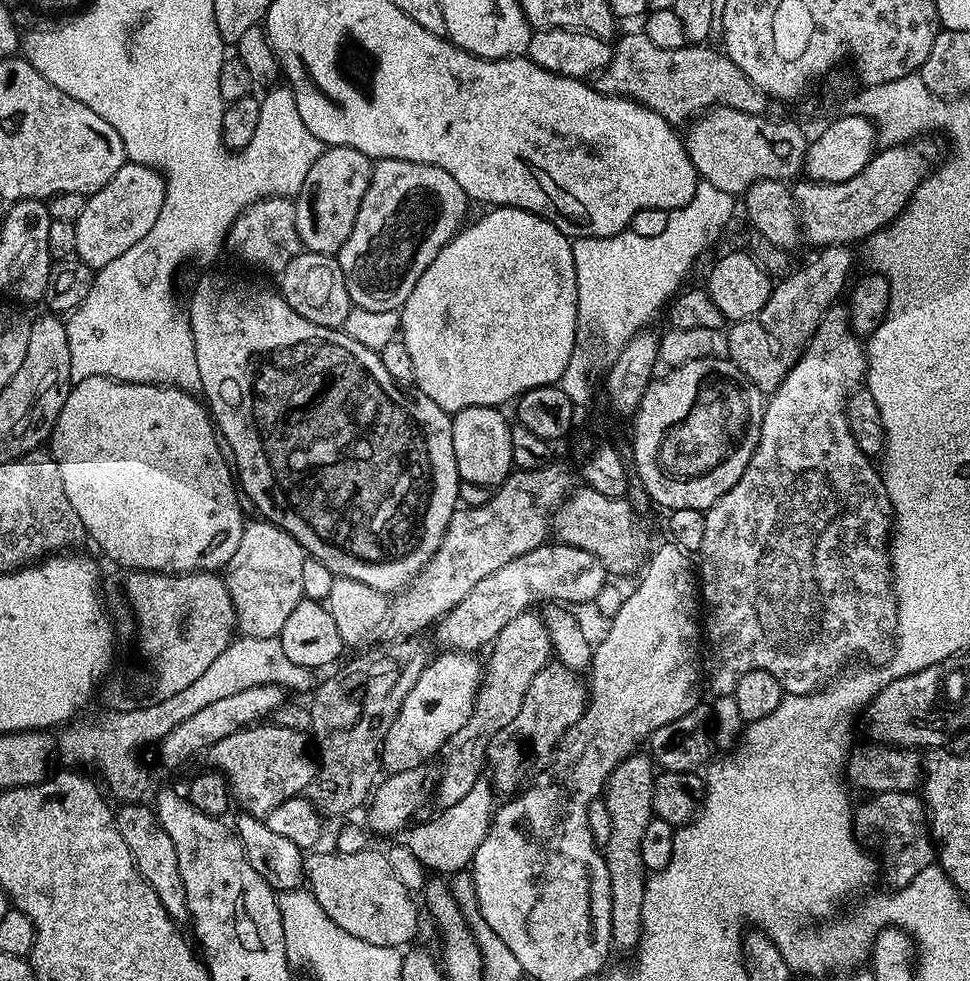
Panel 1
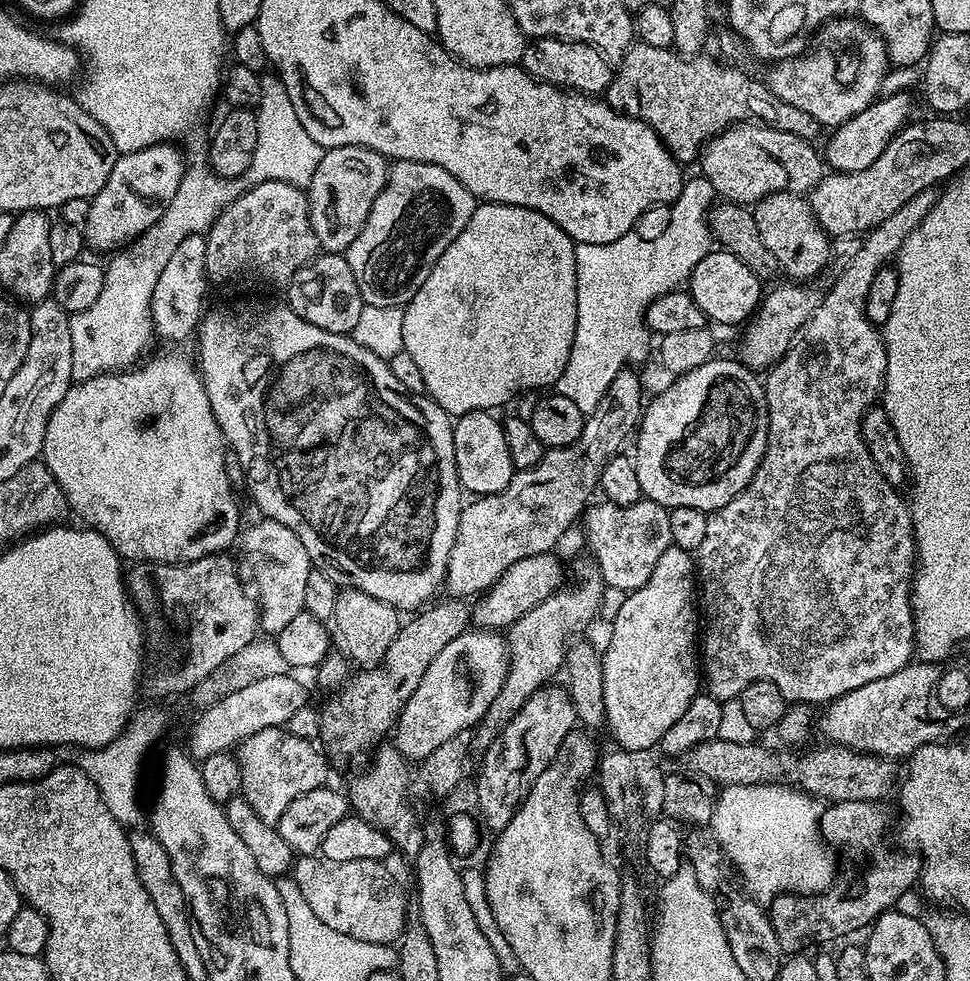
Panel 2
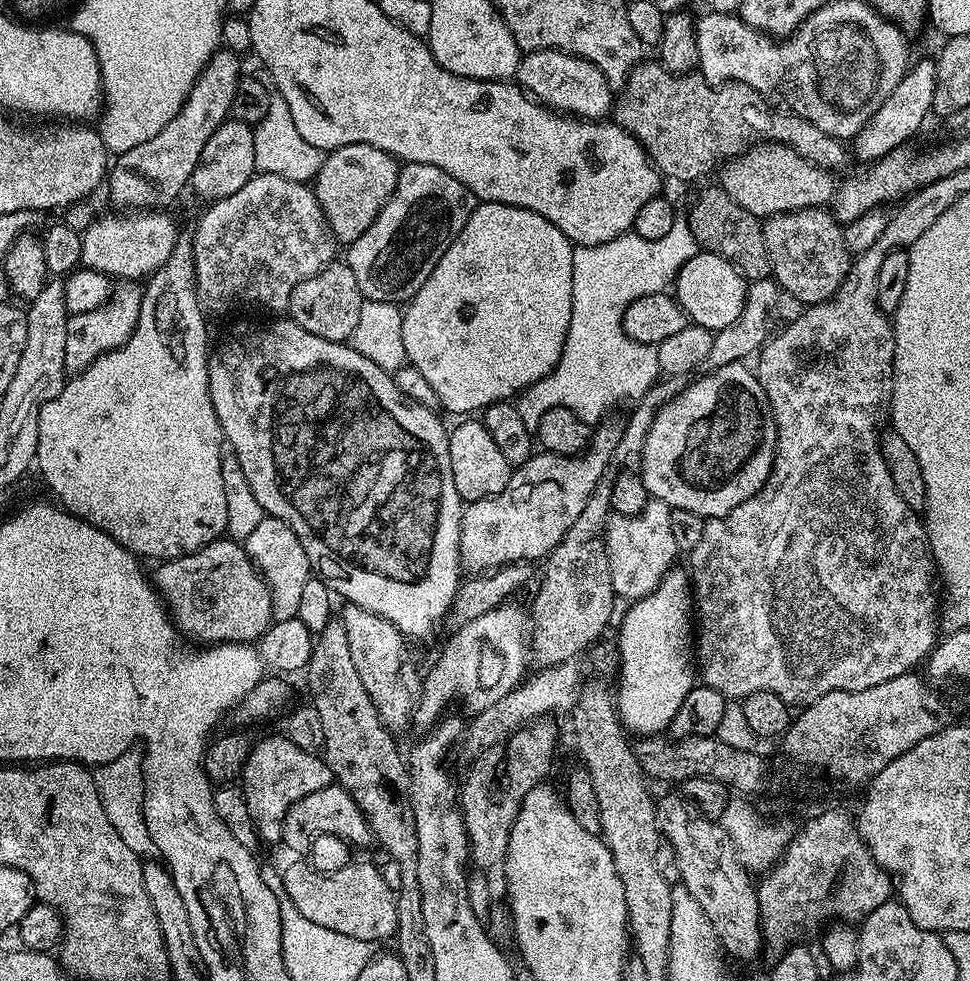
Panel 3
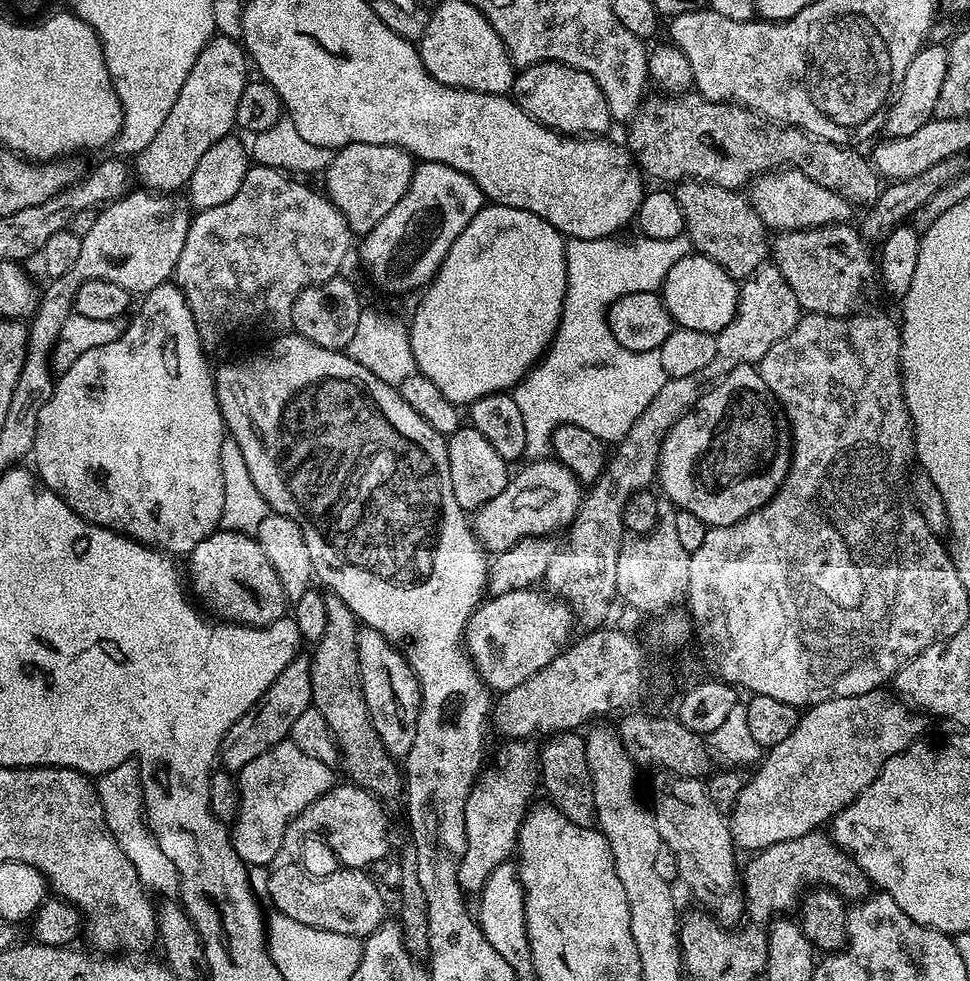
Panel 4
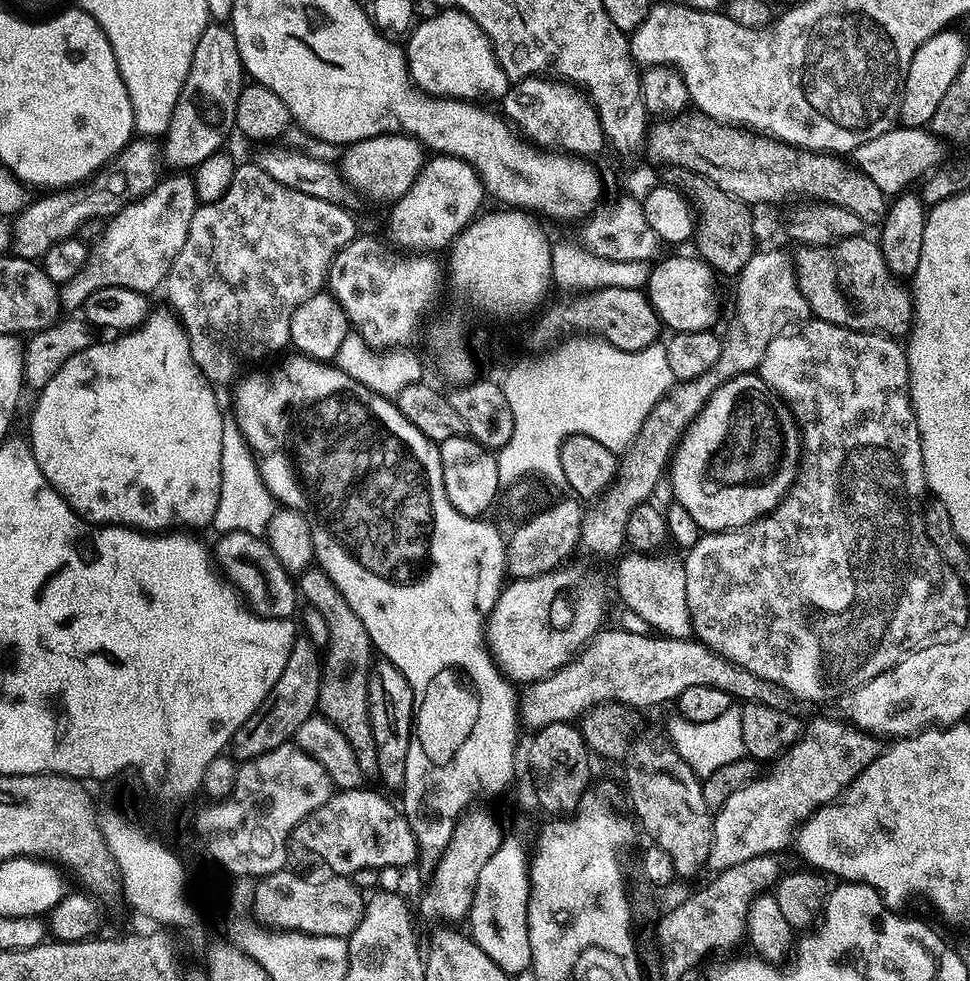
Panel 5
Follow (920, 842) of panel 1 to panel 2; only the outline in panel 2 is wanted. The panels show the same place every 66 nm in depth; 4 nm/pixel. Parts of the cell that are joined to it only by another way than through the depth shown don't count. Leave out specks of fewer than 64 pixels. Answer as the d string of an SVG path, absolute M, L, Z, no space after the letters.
M879 800L838 801L823 809L820 835L824 843L842 857L842 871L825 891L811 896L781 894L770 902L772 925L781 953L796 954L808 950L804 948L811 944L828 944L851 932L863 933L884 912L895 909L899 905L896 903L912 887L917 887L922 863L919 855L912 850L895 852L884 845L884 835L888 832L886 804Z

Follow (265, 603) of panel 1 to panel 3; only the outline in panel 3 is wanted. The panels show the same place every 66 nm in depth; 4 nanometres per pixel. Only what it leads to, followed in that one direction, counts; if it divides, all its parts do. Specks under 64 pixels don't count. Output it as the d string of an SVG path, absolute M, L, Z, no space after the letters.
M265 515L264 520L258 522L258 527L242 543L249 558L270 586L273 621L297 619L302 590L313 575L312 563L306 558L306 550L302 550L302 542L298 542L298 534L294 534L286 522Z

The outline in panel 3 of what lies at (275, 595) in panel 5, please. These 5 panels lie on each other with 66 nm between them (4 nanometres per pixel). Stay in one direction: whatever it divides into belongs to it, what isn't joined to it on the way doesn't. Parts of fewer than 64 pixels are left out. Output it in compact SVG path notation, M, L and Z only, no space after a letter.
M221 538L205 544L197 552L189 552L177 560L165 560L155 565L156 573L150 579L166 601L166 610L181 633L186 632L193 641L204 646L213 644L251 644L267 634L272 619L272 595L256 564L248 556L243 543Z

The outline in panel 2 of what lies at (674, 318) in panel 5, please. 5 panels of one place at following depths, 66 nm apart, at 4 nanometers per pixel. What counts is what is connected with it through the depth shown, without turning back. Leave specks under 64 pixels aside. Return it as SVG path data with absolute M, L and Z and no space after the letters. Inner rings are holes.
M713 250L694 266L691 276L686 281L686 291L698 302L698 310L713 325L743 325L756 312L762 299L762 281L742 262L742 258L734 258L734 254L723 250ZM713 320L713 322L712 322ZM716 323L716 324L715 324Z

